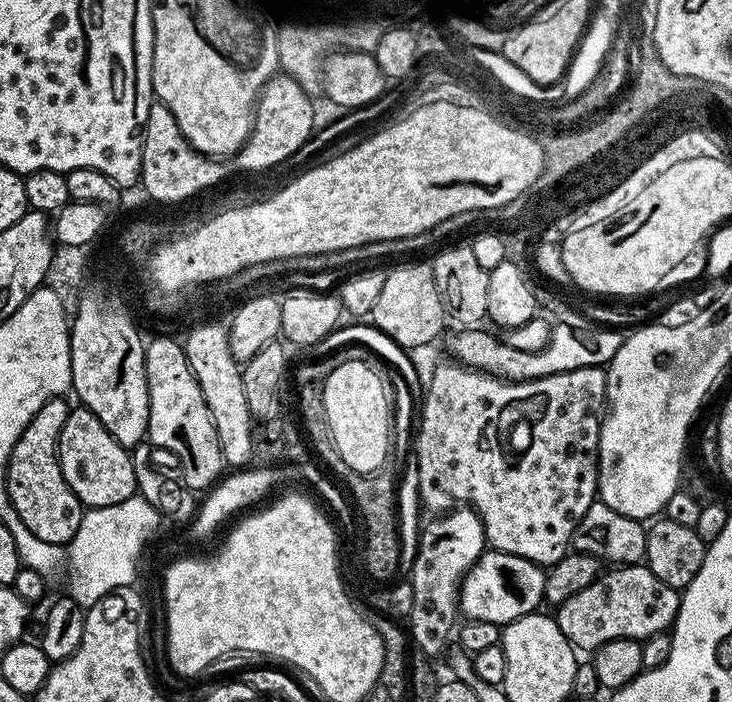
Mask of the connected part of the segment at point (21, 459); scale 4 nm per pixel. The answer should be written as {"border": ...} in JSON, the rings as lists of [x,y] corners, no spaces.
{"border":[[[48,400],[34,414],[9,456],[7,472],[9,500],[22,522],[42,541],[65,546],[74,538],[85,514],[80,499],[70,490],[60,469],[60,435],[70,411],[66,401]]]}

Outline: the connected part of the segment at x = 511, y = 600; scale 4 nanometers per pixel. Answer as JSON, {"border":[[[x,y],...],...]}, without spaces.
{"border":[[[485,550],[480,560],[460,582],[458,608],[469,620],[506,625],[529,616],[544,604],[545,569],[509,552]]]}

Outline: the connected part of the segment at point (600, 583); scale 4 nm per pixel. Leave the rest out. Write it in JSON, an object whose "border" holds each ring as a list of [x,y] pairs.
{"border":[[[643,563],[612,566],[601,571],[597,580],[586,586],[586,590],[559,604],[554,619],[573,648],[581,653],[592,654],[606,642],[643,642],[654,634],[668,632],[680,612],[680,598],[681,593],[677,589],[666,586],[662,578],[654,578],[654,574]]]}

